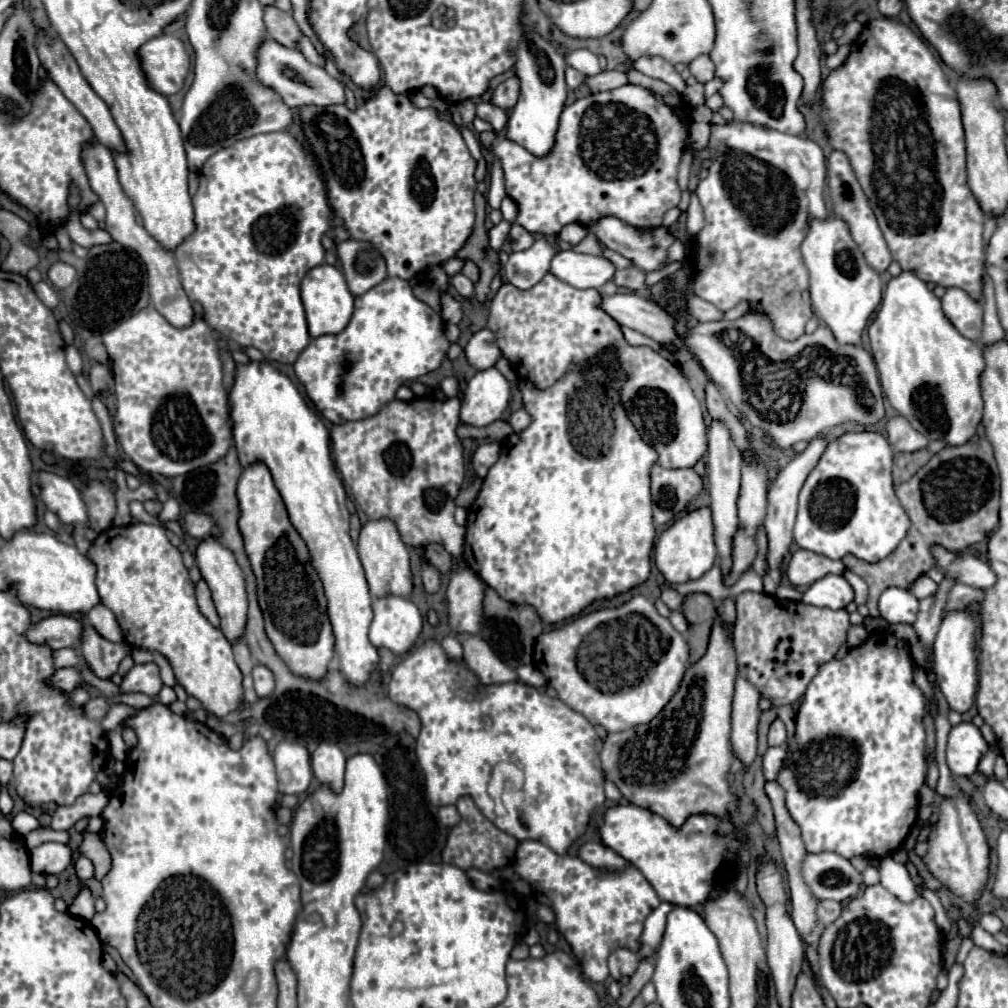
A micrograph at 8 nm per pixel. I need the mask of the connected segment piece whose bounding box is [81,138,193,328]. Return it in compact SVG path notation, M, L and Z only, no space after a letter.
M91 138L83 150L81 150L81 160L83 160L83 166L85 166L85 172L87 172L87 178L89 178L89 186L91 190L97 194L99 202L103 202L105 210L107 210L107 218L105 218L105 224L107 224L107 232L111 234L111 238L115 242L119 242L121 246L125 248L133 248L141 260L145 262L147 266L147 276L149 276L149 294L151 294L151 304L173 324L173 326L189 326L193 322L193 308L191 308L191 302L181 286L181 280L179 280L179 272L177 272L177 266L175 266L175 256L171 250L165 250L143 226L139 226L135 222L135 206L133 202L129 200L129 196L123 192L121 184L119 184L119 178L117 178L117 168L115 168L115 162L113 162L113 156L109 152L107 146L103 146L97 138Z

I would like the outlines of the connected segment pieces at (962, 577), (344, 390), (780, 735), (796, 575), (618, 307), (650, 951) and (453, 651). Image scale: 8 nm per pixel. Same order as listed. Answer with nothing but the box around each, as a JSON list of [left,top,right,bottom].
[[933,546,997,590],[295,278,449,424],[767,718,787,746],[785,550,845,586],[601,292,683,346],[639,904,673,956],[441,636,463,660]]

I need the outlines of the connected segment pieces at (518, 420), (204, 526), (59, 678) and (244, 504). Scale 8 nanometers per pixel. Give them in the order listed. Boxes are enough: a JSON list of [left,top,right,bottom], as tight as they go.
[[509,408,529,432],[183,512,215,538],[51,668,83,692],[239,464,333,680]]

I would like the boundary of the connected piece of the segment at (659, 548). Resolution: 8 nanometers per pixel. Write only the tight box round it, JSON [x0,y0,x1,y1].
[655,508,717,584]

